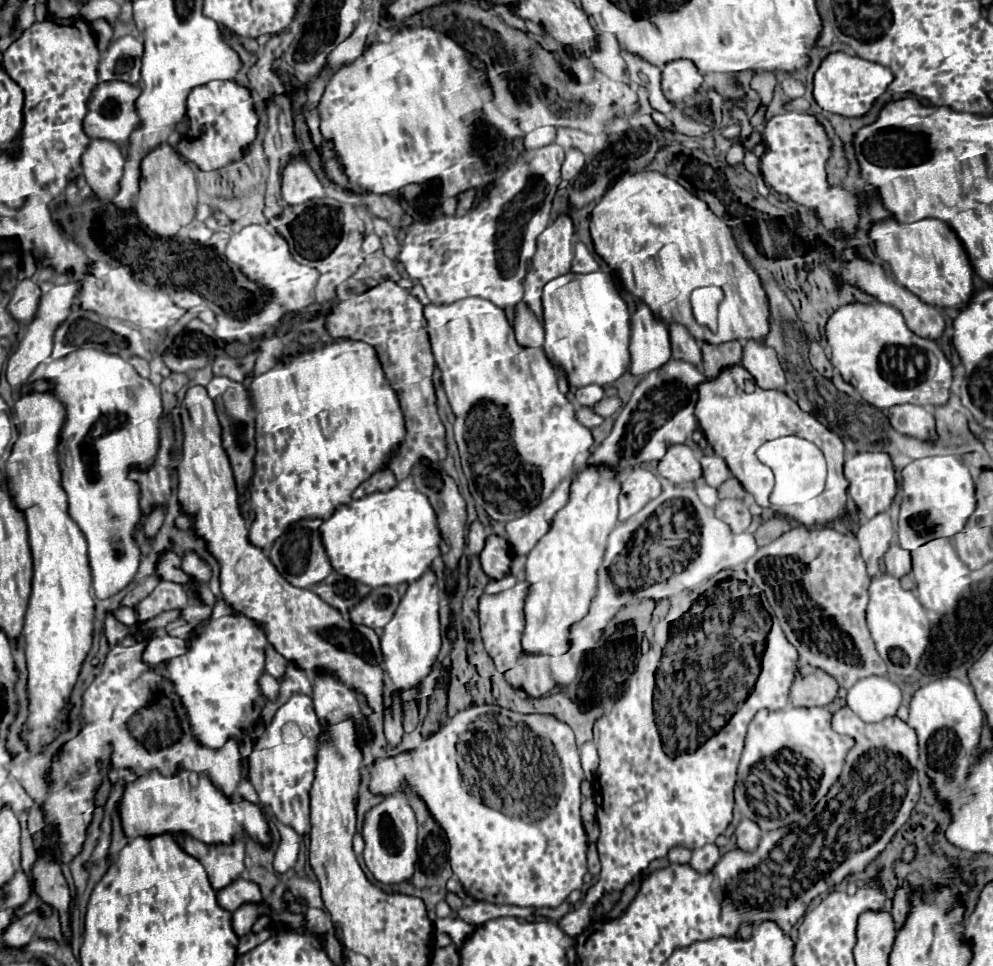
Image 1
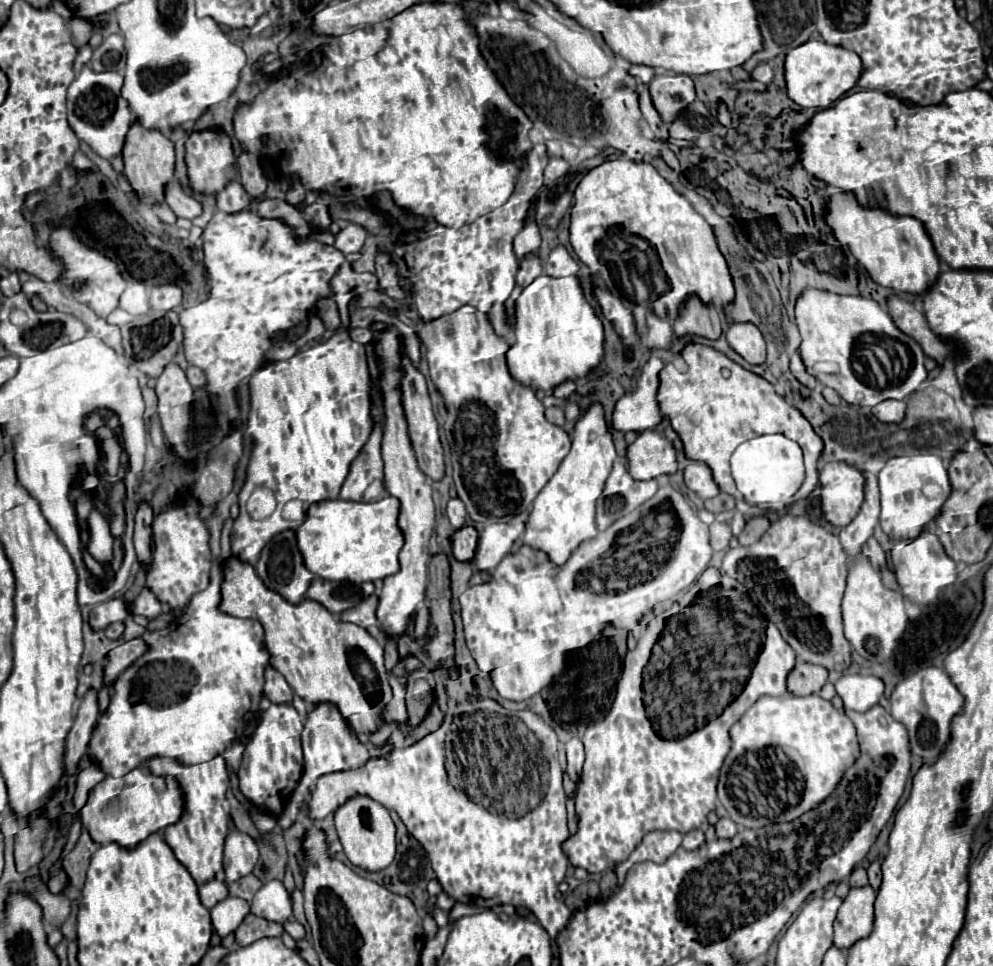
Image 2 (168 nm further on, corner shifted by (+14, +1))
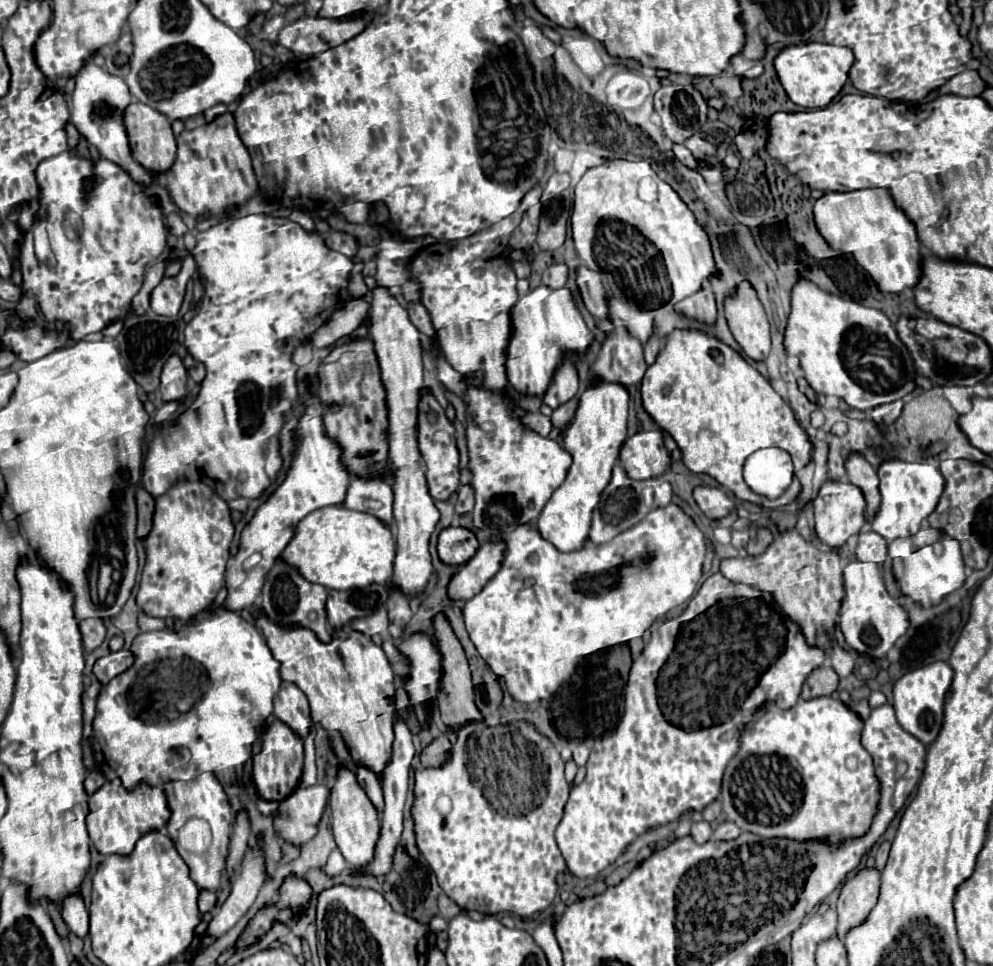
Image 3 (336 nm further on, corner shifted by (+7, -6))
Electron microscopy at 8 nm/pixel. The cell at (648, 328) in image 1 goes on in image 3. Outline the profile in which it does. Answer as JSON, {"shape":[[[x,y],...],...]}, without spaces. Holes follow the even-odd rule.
{"shape":[[[579,264],[577,266],[577,286],[583,298],[585,308],[597,318],[603,320],[609,316],[609,308],[607,308],[607,294],[601,282],[601,276],[593,270],[589,270],[587,266]]]}

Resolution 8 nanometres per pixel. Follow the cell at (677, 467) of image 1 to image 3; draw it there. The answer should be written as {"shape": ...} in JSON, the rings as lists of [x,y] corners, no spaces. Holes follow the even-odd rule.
{"shape":[[[641,430],[625,440],[619,462],[629,478],[647,480],[661,476],[669,468],[671,458],[659,430]]]}

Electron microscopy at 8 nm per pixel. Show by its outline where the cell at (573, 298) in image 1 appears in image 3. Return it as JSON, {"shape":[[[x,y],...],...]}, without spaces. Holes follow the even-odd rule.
{"shape":[[[539,286],[523,294],[511,310],[511,336],[505,350],[505,368],[511,388],[525,396],[543,396],[551,384],[553,372],[563,362],[565,354],[585,354],[593,334],[587,330],[571,292],[567,288],[551,290]]]}

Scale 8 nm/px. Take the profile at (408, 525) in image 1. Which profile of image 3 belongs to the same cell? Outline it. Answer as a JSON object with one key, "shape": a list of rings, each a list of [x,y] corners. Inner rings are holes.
{"shape":[[[325,506],[295,524],[295,534],[281,558],[289,562],[289,566],[297,566],[301,576],[313,584],[333,590],[365,588],[391,580],[395,538],[387,524],[367,512],[355,512],[345,506]]]}

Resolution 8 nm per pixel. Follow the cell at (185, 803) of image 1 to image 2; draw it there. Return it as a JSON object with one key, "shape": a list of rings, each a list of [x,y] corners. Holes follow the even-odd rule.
{"shape":[[[136,767],[128,775],[116,779],[106,777],[102,783],[98,783],[88,797],[88,803],[82,807],[82,825],[88,827],[90,837],[104,845],[104,843],[118,843],[122,847],[132,849],[140,841],[144,841],[148,835],[162,831],[174,823],[180,821],[184,813],[184,795],[176,781],[176,777],[166,777],[166,789],[156,789],[156,775],[150,771],[144,771],[142,767]]]}

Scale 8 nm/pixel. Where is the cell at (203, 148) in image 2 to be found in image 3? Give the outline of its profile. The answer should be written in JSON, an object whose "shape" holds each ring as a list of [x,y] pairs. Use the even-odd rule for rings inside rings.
{"shape":[[[223,112],[209,124],[181,132],[177,138],[177,158],[173,166],[151,176],[157,186],[171,194],[173,204],[191,216],[205,214],[221,218],[259,192],[251,156],[235,130],[235,118],[231,112]]]}

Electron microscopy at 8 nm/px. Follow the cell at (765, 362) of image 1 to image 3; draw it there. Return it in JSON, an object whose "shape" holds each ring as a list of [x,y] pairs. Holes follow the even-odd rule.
{"shape":[[[741,282],[741,286],[725,298],[725,318],[743,352],[753,360],[765,360],[771,350],[769,322],[749,282]]]}

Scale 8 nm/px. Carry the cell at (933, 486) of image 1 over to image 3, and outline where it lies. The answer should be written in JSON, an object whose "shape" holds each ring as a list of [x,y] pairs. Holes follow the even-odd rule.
{"shape":[[[889,460],[877,468],[877,474],[879,474],[881,506],[877,514],[873,516],[873,522],[869,522],[871,530],[881,534],[889,542],[895,538],[913,536],[921,528],[921,520],[935,510],[941,498],[941,492],[945,488],[945,480],[939,468],[933,464],[923,464],[923,462],[911,464],[903,460]]]}

